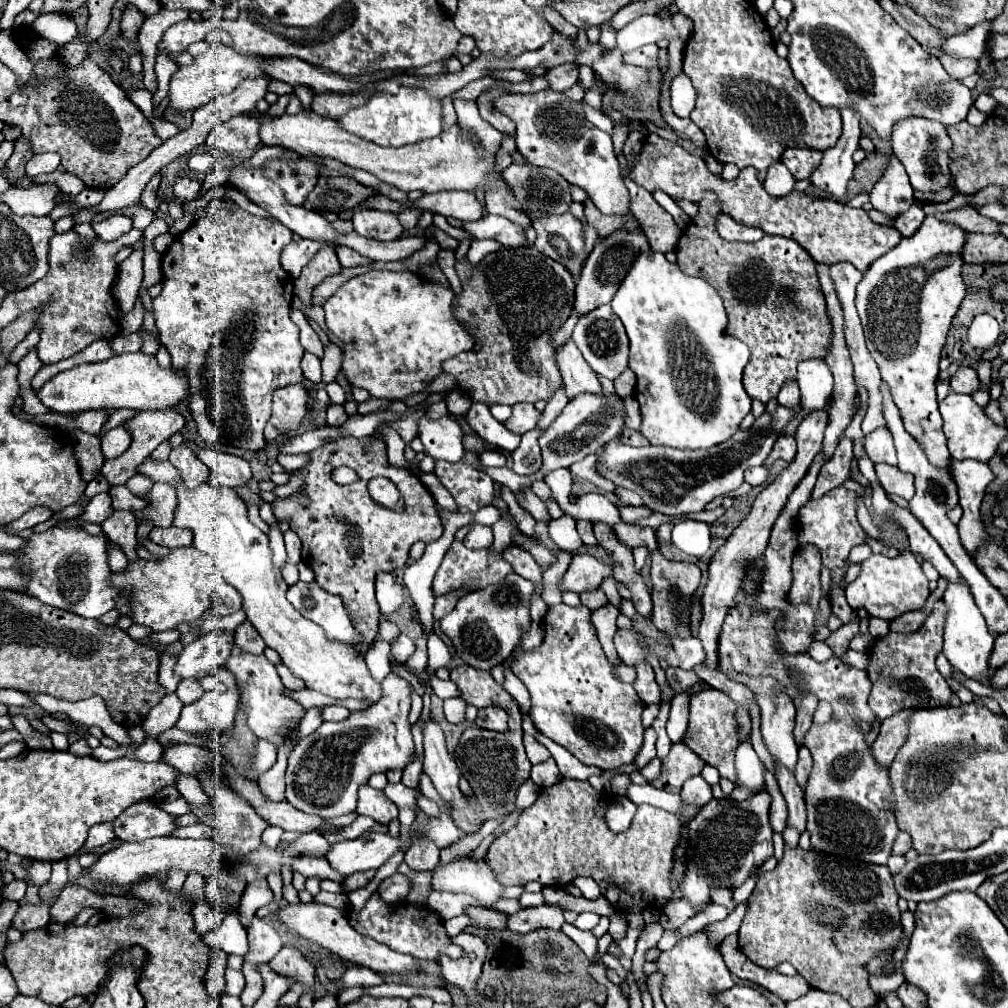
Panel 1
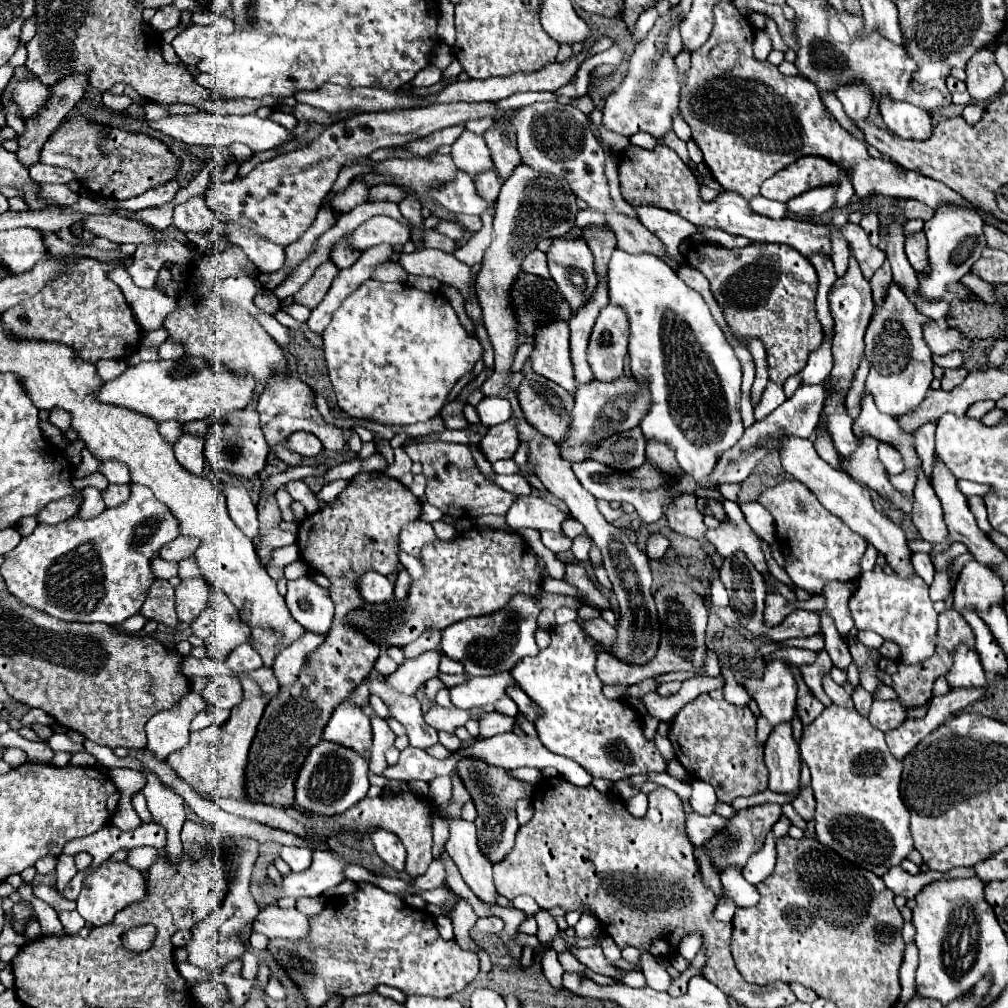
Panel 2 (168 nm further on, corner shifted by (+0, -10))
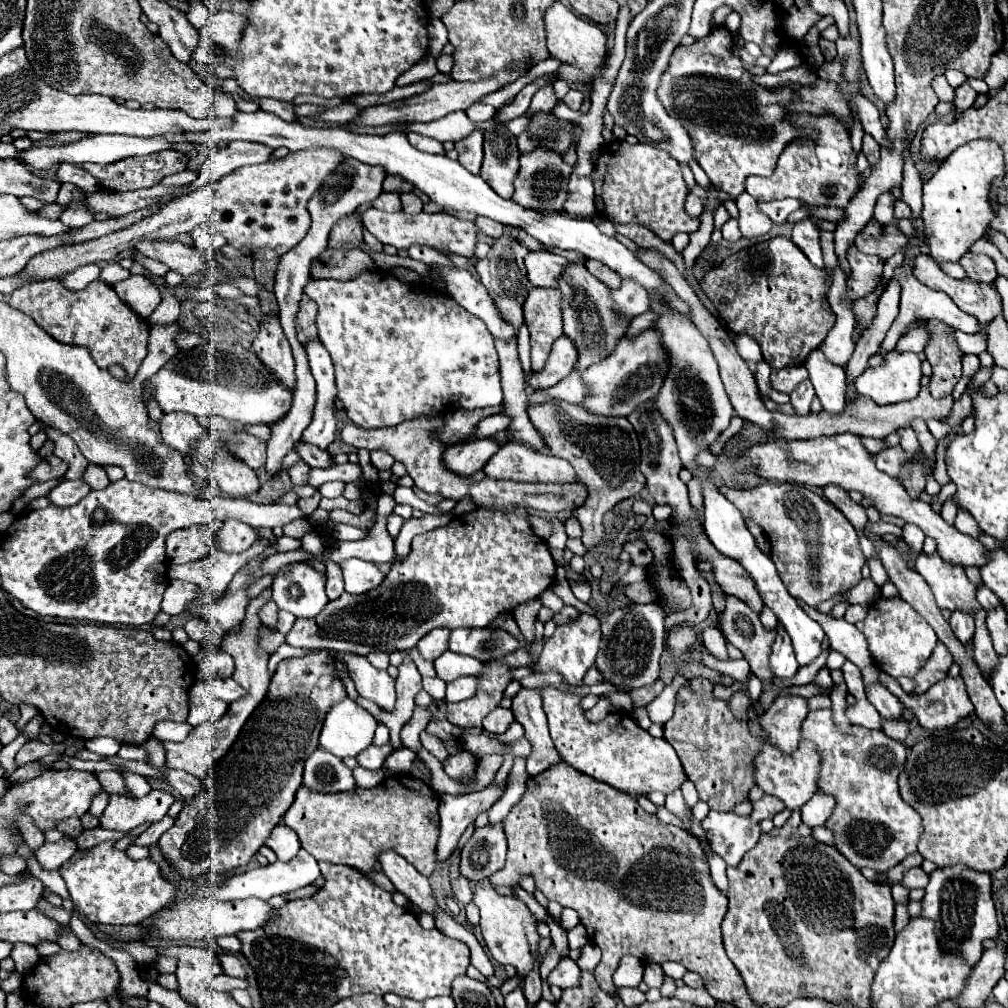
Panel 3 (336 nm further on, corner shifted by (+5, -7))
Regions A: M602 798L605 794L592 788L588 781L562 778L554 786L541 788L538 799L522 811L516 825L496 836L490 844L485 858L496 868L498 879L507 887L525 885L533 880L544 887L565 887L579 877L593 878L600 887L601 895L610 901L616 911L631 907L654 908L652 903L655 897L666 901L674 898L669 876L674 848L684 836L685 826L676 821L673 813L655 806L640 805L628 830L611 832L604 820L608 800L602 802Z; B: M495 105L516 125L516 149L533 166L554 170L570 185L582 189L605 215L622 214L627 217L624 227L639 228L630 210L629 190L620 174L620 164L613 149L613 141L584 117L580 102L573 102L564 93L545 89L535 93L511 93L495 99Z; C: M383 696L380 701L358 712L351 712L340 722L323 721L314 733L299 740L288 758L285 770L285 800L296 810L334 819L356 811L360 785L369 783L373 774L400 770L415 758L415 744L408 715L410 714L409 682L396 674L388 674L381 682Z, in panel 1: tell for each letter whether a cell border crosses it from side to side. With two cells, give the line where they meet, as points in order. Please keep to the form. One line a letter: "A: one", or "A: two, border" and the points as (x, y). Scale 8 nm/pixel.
A: one
B: one
C: one

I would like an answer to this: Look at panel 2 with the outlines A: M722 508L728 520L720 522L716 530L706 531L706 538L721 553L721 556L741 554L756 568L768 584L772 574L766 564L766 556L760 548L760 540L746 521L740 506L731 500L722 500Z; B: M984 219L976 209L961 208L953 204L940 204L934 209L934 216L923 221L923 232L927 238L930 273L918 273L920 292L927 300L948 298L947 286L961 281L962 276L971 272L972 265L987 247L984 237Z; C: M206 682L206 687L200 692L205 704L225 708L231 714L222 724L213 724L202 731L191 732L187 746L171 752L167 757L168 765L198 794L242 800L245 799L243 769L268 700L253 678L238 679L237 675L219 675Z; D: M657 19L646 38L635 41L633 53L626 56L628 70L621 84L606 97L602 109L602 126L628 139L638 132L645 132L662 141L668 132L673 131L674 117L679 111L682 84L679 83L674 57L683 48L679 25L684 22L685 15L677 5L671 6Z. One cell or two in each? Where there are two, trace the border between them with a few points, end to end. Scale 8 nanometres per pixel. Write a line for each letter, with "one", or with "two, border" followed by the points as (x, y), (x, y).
A: one
B: one
C: two, border (240, 679), (242, 699), (231, 711)
D: two, border (678, 27), (674, 26), (667, 33), (666, 38), (666, 49), (673, 57)

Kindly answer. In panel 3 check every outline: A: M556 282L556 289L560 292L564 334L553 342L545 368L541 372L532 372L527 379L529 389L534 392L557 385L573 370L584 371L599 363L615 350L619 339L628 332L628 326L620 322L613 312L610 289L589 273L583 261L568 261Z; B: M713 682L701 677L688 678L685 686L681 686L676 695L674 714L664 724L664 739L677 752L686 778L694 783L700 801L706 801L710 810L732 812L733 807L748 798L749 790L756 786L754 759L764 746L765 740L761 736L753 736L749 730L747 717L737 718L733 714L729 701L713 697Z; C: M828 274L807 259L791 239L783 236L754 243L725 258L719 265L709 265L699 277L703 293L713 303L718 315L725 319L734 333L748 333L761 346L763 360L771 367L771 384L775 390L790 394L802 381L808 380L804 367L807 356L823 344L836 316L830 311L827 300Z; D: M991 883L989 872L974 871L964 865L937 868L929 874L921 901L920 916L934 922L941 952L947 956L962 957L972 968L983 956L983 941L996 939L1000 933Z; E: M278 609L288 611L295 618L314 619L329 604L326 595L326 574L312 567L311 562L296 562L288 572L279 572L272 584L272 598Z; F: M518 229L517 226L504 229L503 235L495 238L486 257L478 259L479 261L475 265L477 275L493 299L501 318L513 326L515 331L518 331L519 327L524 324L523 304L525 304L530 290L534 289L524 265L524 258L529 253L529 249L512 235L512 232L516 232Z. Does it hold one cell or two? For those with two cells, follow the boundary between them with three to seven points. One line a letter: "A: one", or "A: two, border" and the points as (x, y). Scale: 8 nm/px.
A: two, border (563, 334), (576, 347), (576, 369)
B: one
C: two, border (803, 364), (787, 367), (771, 370)
D: one
E: one
F: one

